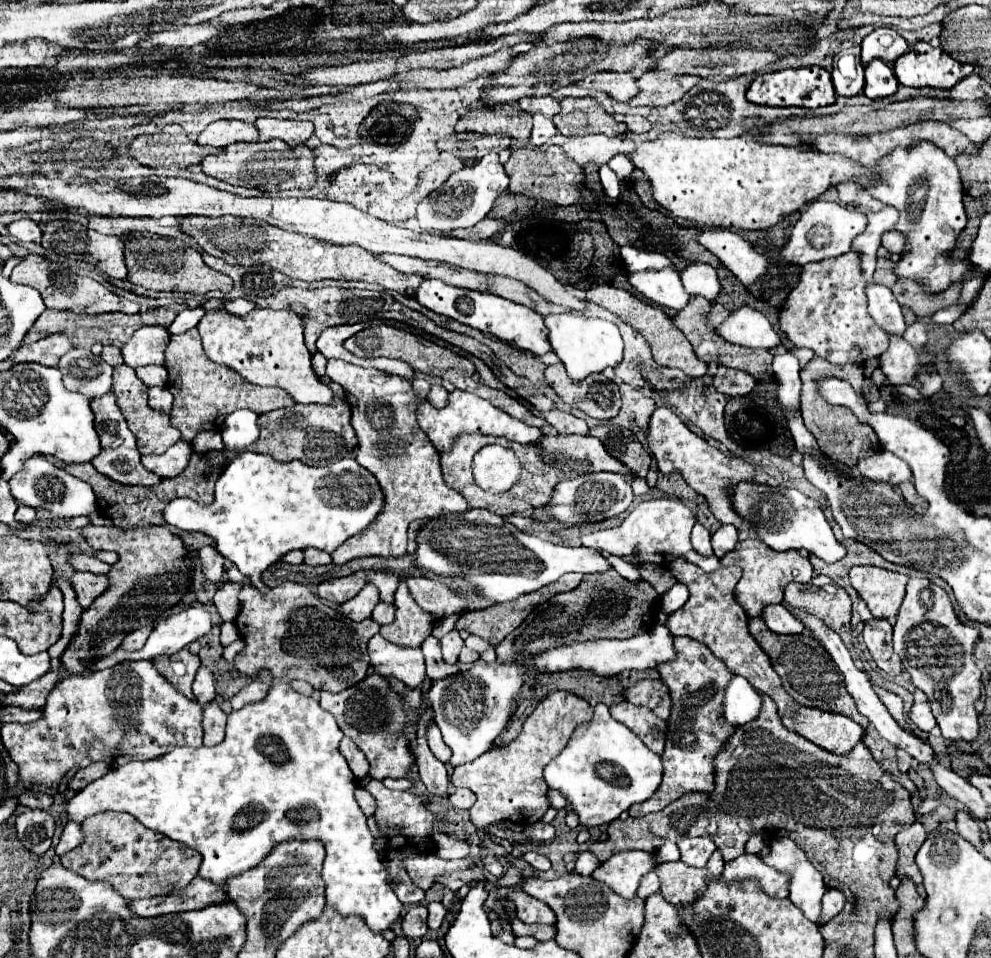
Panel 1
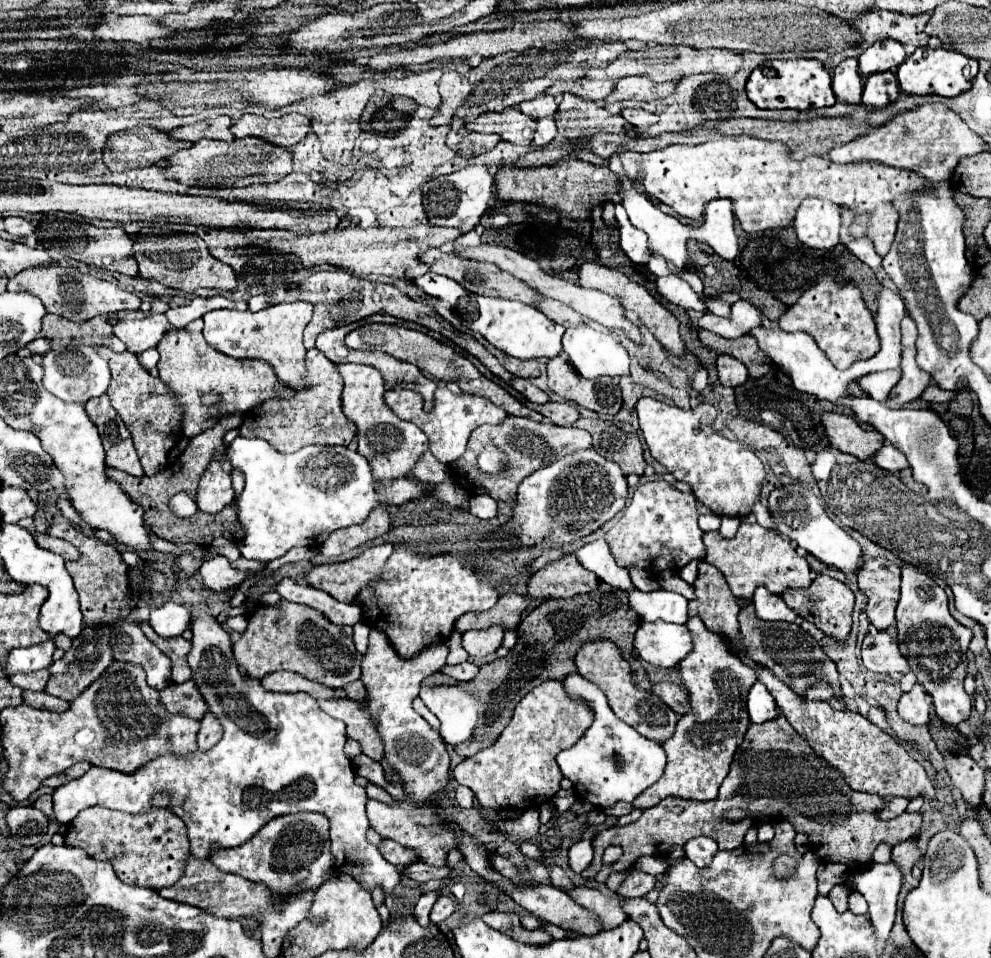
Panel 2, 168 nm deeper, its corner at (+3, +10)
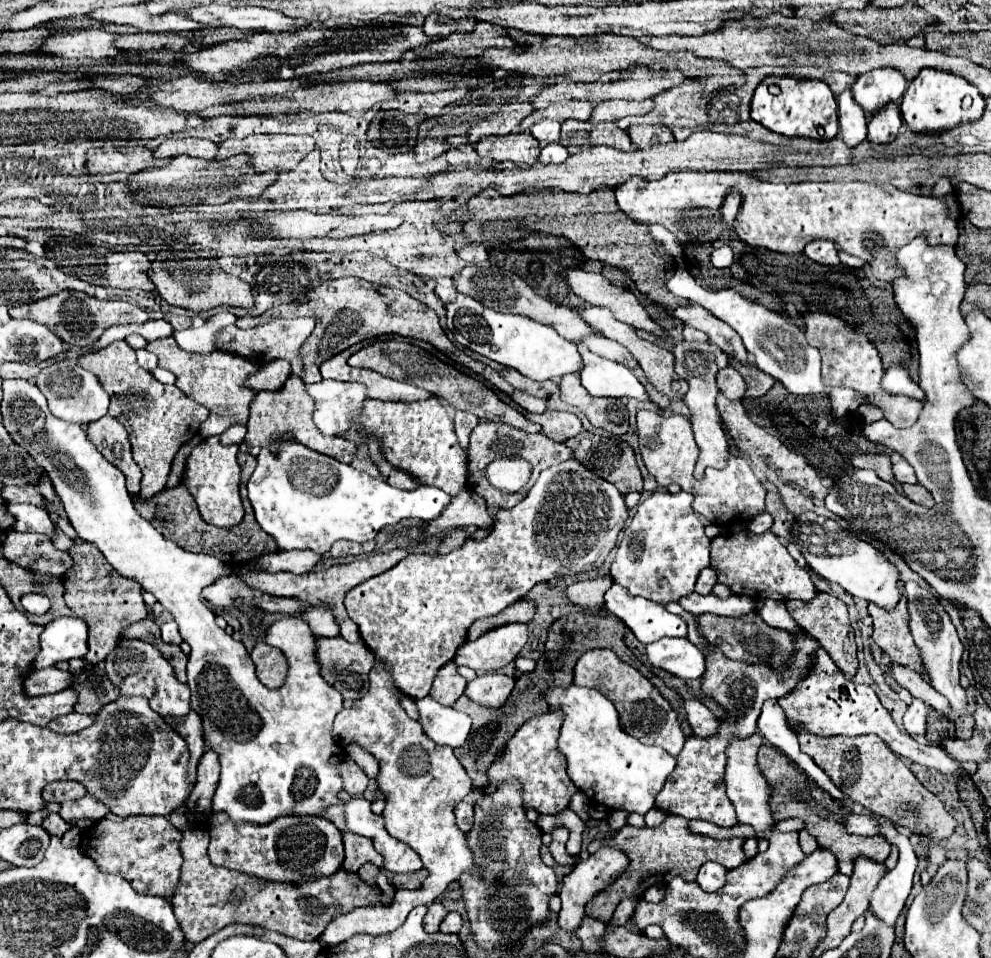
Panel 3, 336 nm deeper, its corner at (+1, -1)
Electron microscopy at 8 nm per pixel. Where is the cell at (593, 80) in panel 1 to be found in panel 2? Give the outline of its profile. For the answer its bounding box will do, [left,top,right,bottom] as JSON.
[546,78,614,100]

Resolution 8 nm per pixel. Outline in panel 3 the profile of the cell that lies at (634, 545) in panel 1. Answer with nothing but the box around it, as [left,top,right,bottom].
[610,491,710,605]

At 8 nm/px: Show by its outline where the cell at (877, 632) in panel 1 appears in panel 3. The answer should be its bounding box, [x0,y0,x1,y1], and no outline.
[886,665,952,715]

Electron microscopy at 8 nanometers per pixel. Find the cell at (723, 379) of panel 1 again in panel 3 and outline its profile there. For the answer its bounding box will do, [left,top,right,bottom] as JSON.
[718,367,746,399]

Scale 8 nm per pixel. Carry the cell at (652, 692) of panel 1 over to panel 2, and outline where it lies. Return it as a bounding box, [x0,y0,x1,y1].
[652,682,690,714]

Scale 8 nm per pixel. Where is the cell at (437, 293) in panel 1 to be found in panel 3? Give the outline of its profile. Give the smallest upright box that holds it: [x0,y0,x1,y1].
[436,285,584,381]

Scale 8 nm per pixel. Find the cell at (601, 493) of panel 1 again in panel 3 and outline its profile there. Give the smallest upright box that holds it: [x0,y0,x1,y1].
[344,459,628,699]

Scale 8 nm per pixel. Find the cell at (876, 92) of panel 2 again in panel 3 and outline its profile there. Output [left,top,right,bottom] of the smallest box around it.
[868,103,902,145]

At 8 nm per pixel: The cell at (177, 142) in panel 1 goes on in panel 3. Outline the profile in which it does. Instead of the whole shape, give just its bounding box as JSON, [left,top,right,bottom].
[86,147,170,175]

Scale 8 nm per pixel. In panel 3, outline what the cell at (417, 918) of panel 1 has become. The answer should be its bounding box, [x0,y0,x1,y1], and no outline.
[424,901,448,933]

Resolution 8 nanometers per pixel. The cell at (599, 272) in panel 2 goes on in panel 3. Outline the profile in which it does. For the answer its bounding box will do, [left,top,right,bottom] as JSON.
[566,269,670,343]

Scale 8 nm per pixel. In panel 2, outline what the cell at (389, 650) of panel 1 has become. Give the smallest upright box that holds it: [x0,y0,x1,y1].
[354,622,370,654]

